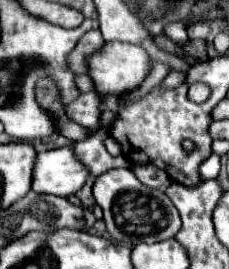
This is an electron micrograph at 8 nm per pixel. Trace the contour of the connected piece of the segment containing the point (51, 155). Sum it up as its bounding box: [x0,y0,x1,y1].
[31,145,87,197]

